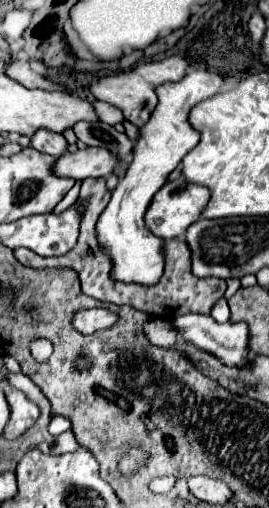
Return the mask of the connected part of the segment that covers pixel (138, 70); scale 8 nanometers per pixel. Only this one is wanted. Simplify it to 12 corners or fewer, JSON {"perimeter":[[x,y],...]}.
{"perimeter":[[182,56],[140,62],[90,82],[98,100],[140,128],[156,106],[154,88],[178,82]]}

